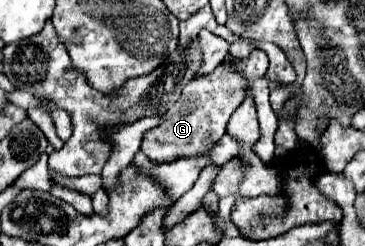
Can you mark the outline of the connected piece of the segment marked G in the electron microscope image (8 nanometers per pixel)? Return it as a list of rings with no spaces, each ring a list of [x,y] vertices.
[[[221,64],[213,74],[205,78],[195,78],[189,82],[181,94],[181,98],[163,114],[161,124],[145,132],[140,146],[153,162],[169,162],[181,156],[191,156],[199,152],[207,152],[213,148],[225,132],[225,126],[231,114],[245,98],[245,78],[237,74],[237,70],[229,70],[229,66]]]

